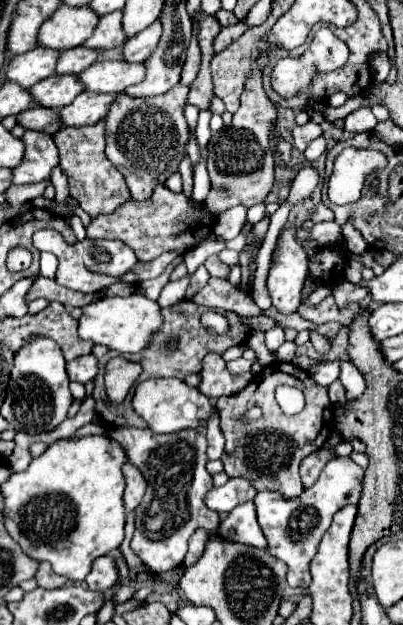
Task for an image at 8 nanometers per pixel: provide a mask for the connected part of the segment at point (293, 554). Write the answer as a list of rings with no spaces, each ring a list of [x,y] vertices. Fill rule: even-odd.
[[[338,456],[326,464],[320,478],[312,488],[306,488],[300,498],[284,498],[278,492],[258,492],[254,498],[258,524],[268,540],[268,552],[286,562],[288,566],[288,584],[292,588],[308,588],[310,586],[310,570],[308,564],[316,554],[318,542],[322,534],[330,528],[332,516],[348,506],[358,504],[362,496],[362,476],[364,470],[354,464],[350,458]]]

